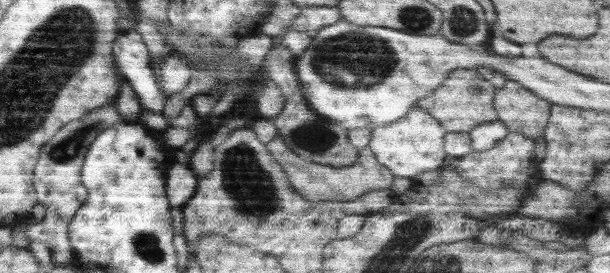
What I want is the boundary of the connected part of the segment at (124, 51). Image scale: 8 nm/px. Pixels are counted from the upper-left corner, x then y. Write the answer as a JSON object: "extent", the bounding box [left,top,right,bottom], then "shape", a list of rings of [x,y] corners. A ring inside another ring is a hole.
{"extent":[111,29,167,113],"shape":[[[134,29],[127,32],[120,32],[119,36],[117,36],[117,40],[113,41],[111,50],[119,66],[118,71],[132,86],[142,110],[162,113],[167,95],[161,93],[161,89],[154,75],[154,70],[150,65],[150,53],[148,52],[147,45],[142,41],[142,36],[139,32]]]}

